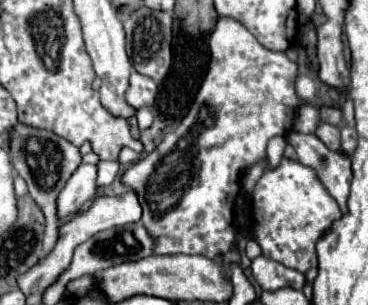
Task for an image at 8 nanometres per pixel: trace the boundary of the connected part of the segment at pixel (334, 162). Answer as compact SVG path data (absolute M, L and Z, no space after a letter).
M290 132L286 140L296 148L298 160L304 166L310 166L318 172L318 178L332 194L332 198L338 202L340 210L346 212L346 198L350 194L350 180L352 180L350 158L342 152L328 150L322 144L322 140L314 134Z

